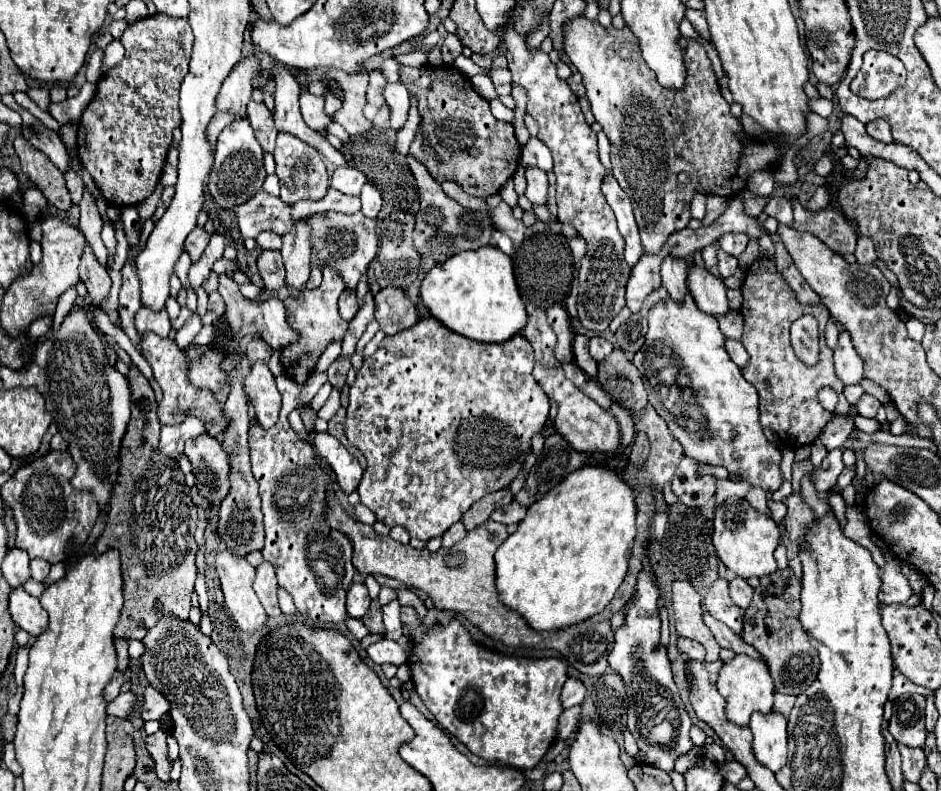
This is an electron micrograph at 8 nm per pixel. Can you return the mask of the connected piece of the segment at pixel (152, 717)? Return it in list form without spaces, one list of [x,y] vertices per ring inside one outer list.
[[[147,687],[143,693],[143,703],[141,703],[141,717],[145,721],[159,721],[163,715],[167,715],[171,709],[171,703],[165,699],[163,693],[159,693],[153,687]]]

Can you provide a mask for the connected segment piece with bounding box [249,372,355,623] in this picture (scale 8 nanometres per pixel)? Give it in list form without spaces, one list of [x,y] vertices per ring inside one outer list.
[[[314,372],[308,378],[306,388],[301,388],[286,375],[275,376],[282,395],[277,425],[267,431],[253,421],[249,427],[251,467],[255,479],[259,481],[259,495],[265,515],[263,557],[275,567],[279,585],[293,597],[295,607],[309,623],[343,623],[347,619],[345,599],[355,573],[351,563],[351,541],[343,533],[329,529],[323,519],[327,491],[323,473],[317,467],[315,451],[309,441],[299,437],[288,421],[291,411],[310,403],[327,381],[326,372]]]

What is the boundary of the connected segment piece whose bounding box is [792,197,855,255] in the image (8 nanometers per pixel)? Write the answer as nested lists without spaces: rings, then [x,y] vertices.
[[[794,197],[792,205],[794,229],[813,233],[839,255],[855,253],[855,227],[839,211],[827,207],[819,213],[809,213],[797,197]]]

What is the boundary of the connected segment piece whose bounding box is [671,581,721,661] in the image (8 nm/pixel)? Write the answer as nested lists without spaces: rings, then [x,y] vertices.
[[[687,581],[673,583],[673,613],[675,613],[675,629],[681,637],[695,639],[707,649],[707,661],[719,659],[719,645],[711,635],[709,627],[703,623],[703,605],[701,595]]]

